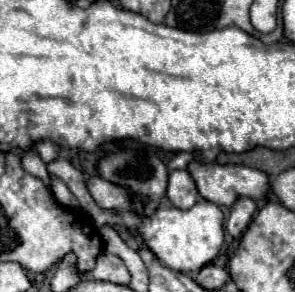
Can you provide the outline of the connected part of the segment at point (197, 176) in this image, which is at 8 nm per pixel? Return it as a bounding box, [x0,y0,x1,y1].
[188,159,268,205]

